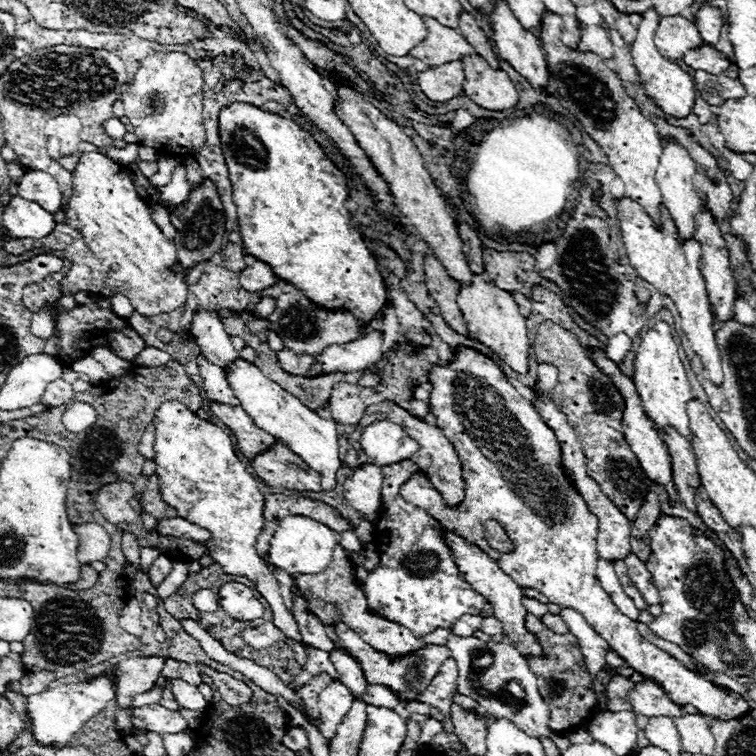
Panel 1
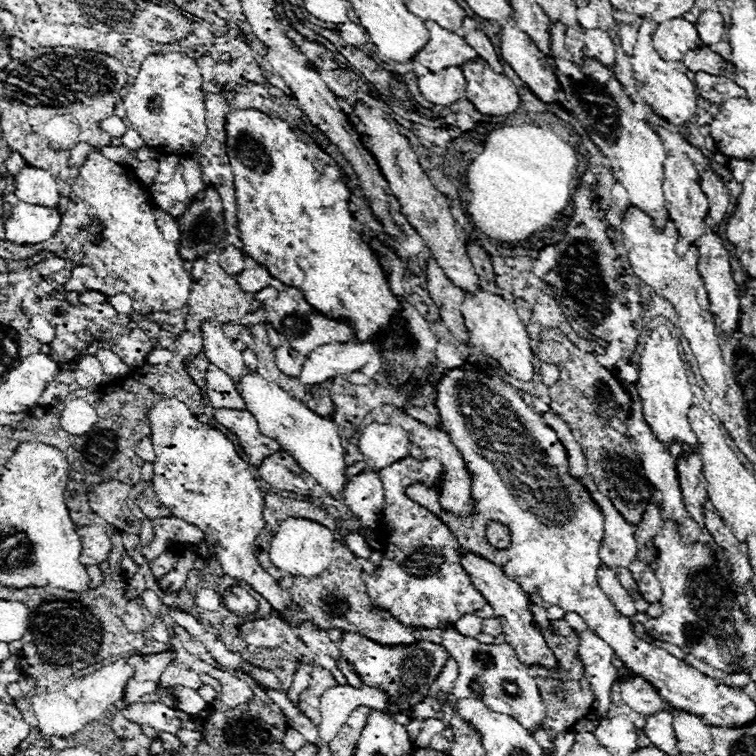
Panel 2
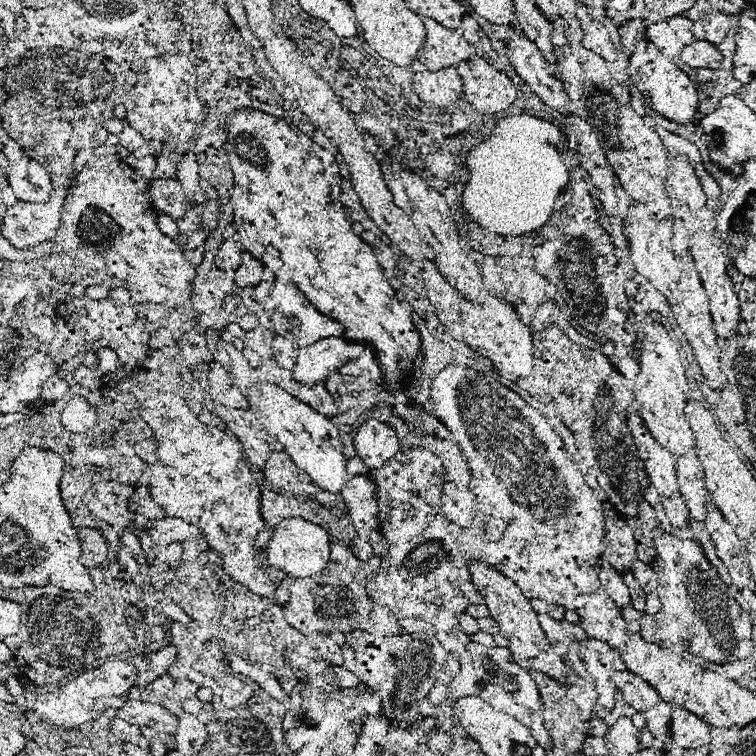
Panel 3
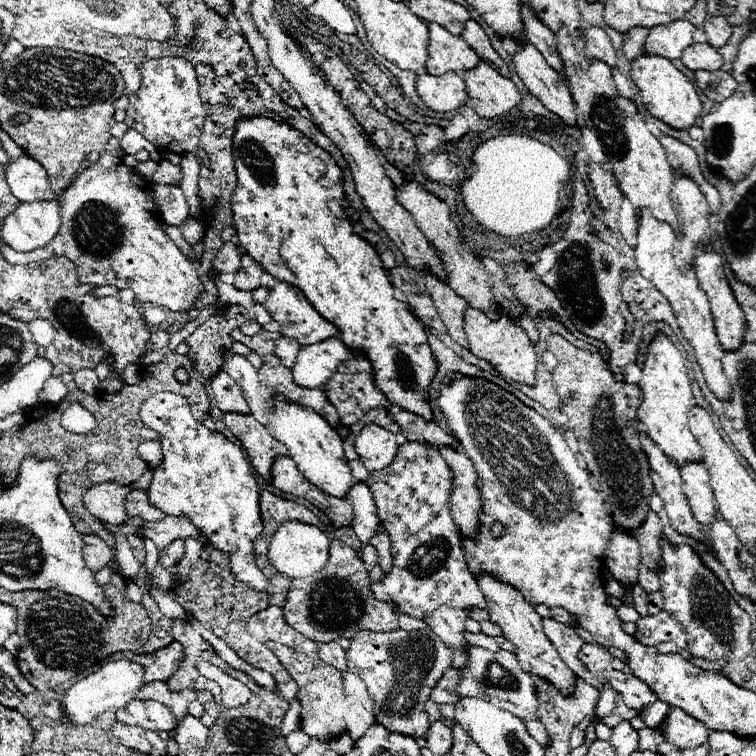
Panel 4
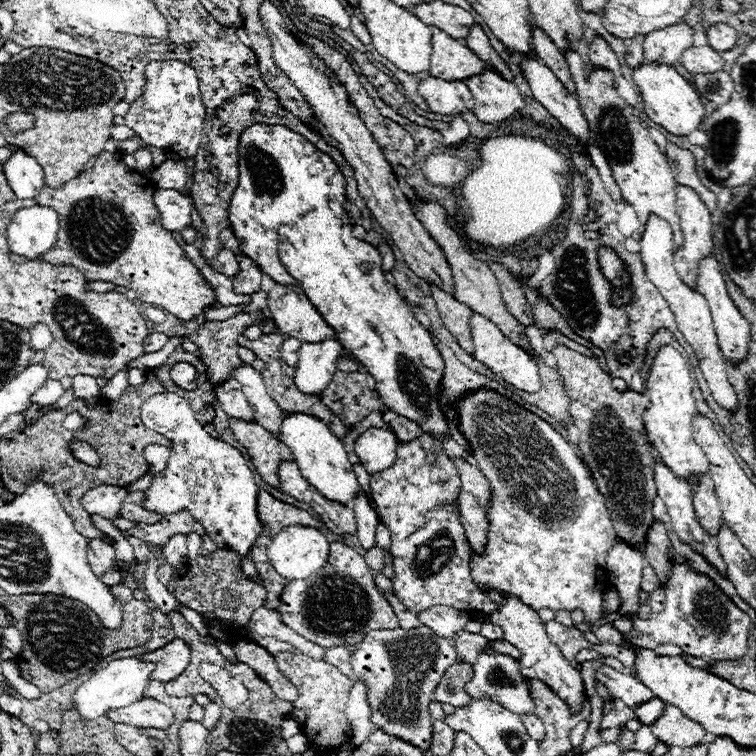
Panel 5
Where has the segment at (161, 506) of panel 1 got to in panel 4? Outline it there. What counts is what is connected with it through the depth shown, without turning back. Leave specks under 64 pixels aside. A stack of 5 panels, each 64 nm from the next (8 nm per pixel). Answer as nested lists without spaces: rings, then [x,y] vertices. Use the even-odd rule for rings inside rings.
[[[132,490],[128,492],[128,498],[126,498],[126,514],[130,518],[142,518],[144,522],[158,522],[162,520],[162,512],[158,508],[154,508],[146,496],[144,490]]]

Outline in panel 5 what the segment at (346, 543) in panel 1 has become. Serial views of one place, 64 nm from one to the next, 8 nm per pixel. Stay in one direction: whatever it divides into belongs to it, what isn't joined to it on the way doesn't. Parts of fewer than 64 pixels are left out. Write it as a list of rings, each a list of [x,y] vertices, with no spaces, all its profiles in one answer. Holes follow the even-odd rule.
[[[370,548],[366,554],[364,554],[366,562],[368,562],[368,568],[370,570],[378,570],[384,566],[384,552],[380,548]]]

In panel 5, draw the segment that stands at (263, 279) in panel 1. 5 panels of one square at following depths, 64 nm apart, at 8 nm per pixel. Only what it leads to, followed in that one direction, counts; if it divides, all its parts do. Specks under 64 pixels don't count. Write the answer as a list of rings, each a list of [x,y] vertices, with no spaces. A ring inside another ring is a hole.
[[[252,266],[250,270],[240,270],[232,278],[232,286],[238,294],[254,294],[260,290],[260,280],[262,280],[262,270],[258,266]]]

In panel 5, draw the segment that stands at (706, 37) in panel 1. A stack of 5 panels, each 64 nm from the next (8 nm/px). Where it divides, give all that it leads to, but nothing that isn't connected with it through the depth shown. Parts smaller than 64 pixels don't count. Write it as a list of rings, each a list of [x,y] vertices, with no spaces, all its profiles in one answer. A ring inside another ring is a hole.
[[[712,24],[708,30],[706,30],[706,36],[708,36],[708,44],[718,50],[718,52],[724,52],[724,50],[730,50],[734,44],[736,44],[736,30],[726,26],[726,24]]]

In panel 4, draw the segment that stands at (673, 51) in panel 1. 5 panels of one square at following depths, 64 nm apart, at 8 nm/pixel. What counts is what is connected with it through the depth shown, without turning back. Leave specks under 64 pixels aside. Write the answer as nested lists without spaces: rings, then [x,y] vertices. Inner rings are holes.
[[[676,20],[664,26],[654,26],[648,30],[648,38],[644,44],[646,52],[654,52],[654,56],[666,56],[668,60],[680,58],[682,50],[692,46],[694,26],[688,20]]]

